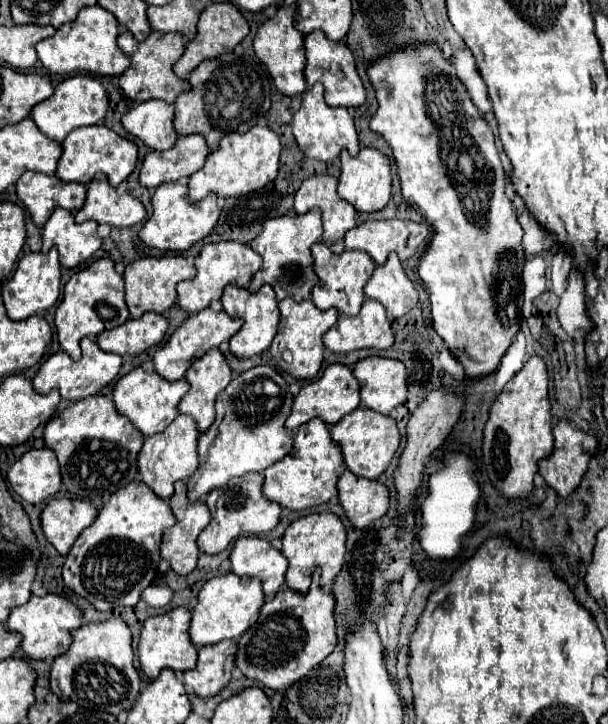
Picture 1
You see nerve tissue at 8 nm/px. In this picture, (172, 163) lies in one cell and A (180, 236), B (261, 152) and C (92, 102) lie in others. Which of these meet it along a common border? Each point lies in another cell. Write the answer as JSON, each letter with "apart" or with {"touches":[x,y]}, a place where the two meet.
{"A":{"touches":[170,181]},"B":{"touches":[201,167]},"C":"apart"}

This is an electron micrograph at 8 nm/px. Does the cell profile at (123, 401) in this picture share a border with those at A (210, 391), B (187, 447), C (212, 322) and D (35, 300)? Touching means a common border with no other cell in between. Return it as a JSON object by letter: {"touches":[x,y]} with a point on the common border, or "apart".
{"A":{"touches":[184,394]},"B":{"touches":[165,429]},"C":{"touches":[167,380]},"D":"apart"}

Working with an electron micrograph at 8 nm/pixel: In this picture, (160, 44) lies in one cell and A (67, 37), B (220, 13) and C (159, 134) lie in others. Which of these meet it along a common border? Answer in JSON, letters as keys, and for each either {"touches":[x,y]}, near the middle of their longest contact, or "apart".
{"A":{"touches":[124,53]},"B":{"touches":[176,62]},"C":{"touches":[151,99]}}

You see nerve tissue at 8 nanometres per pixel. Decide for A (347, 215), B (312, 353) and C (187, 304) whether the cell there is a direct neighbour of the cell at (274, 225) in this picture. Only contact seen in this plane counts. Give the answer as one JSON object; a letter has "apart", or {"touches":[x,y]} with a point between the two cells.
{"A":{"touches":[321,217]},"B":{"touches":[294,299]},"C":{"touches":[258,255]}}

